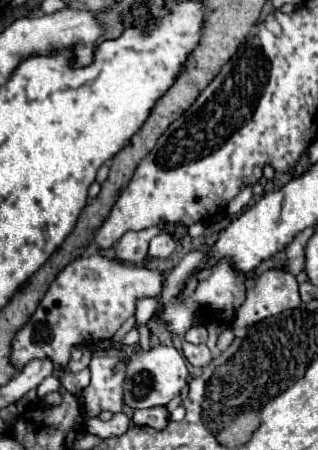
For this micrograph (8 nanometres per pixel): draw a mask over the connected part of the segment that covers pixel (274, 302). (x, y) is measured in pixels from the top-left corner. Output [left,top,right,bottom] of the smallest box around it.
[232,269,300,327]

